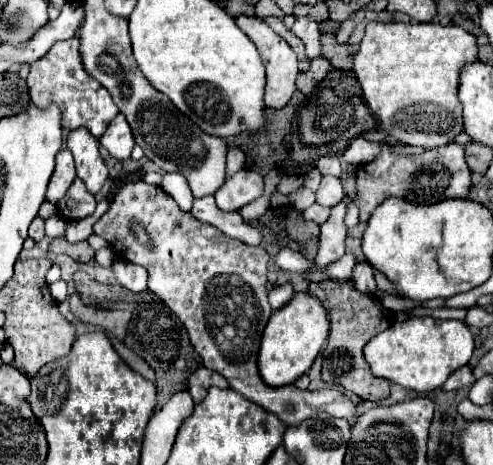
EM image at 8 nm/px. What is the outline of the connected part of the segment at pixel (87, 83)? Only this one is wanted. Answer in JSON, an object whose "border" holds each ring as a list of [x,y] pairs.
{"border":[[[73,36],[71,40],[55,42],[55,46],[51,46],[51,50],[43,58],[35,60],[31,64],[27,86],[29,86],[31,102],[35,106],[47,106],[47,104],[55,102],[61,108],[61,112],[63,112],[61,124],[67,130],[75,130],[75,128],[83,126],[95,138],[101,138],[101,134],[107,130],[109,122],[119,114],[109,92],[87,74],[83,62],[81,62],[79,36]]]}

